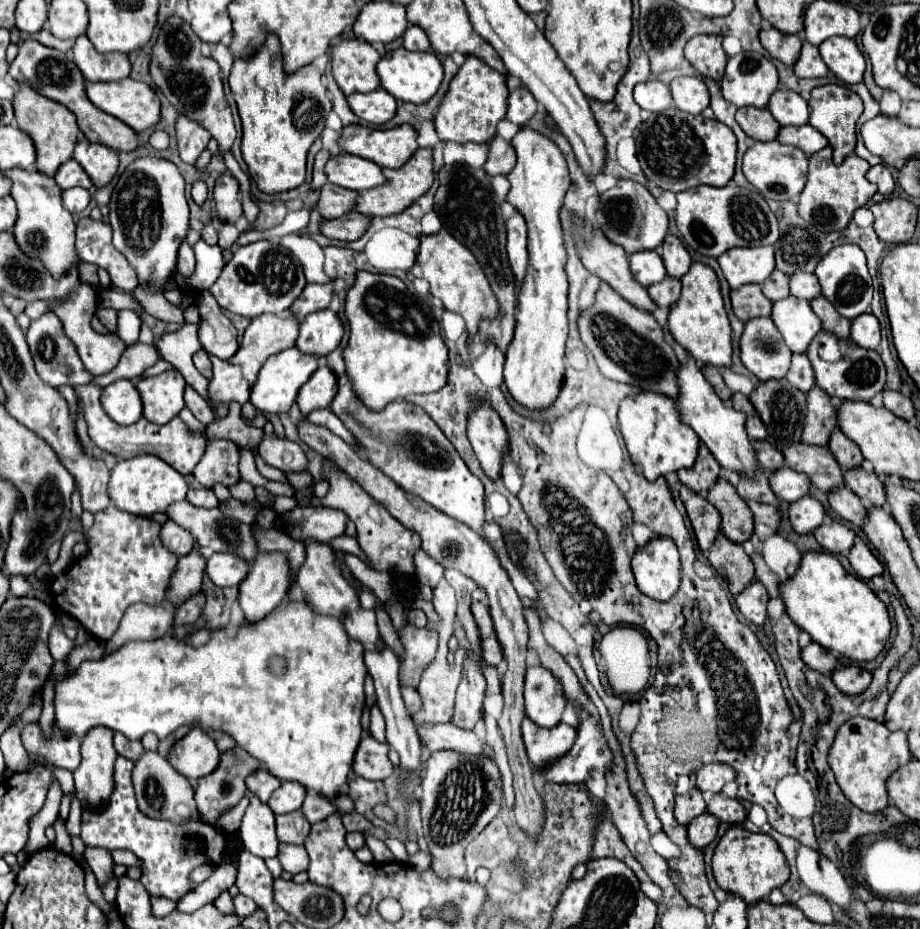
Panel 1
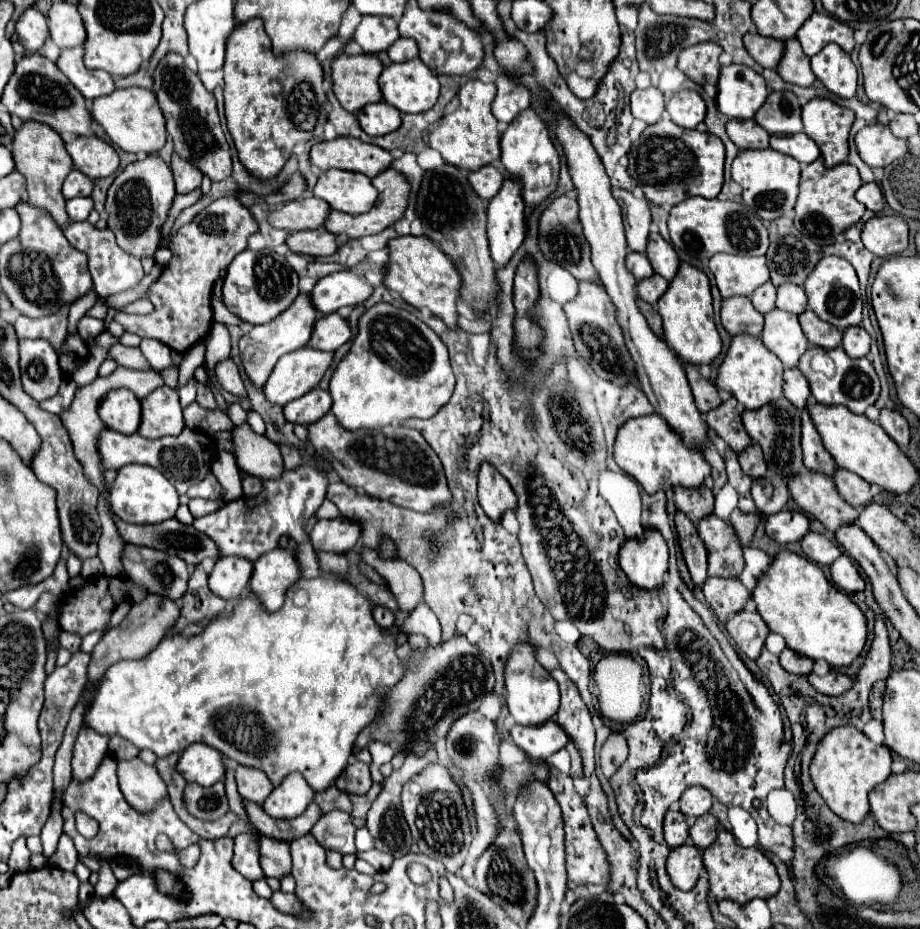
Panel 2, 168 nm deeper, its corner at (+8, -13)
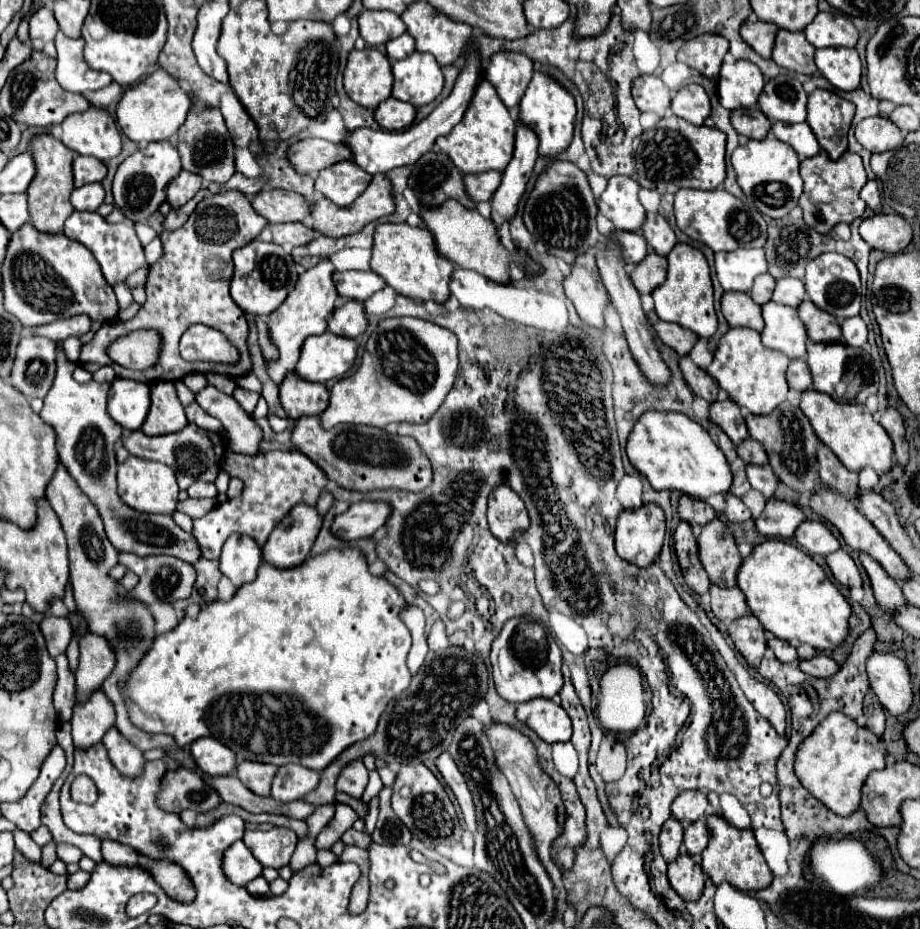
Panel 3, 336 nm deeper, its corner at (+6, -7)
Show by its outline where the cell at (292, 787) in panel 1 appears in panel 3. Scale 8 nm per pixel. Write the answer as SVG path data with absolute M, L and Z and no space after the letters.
M297 764L281 766L273 778L271 796L277 802L301 800L305 794L315 790L315 786L319 784L319 776L321 774L317 770L309 770L305 766L297 766Z

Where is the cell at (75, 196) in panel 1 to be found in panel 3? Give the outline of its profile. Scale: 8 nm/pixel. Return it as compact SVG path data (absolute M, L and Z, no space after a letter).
M101 182L97 184L89 184L89 186L81 186L81 188L75 188L73 194L71 194L71 204L75 206L75 210L97 210L101 204L103 204L103 198L105 198L105 190L101 186Z

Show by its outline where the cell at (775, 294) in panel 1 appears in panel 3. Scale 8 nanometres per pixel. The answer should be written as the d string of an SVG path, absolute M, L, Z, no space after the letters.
M761 274L757 276L757 282L753 282L753 288L751 288L751 298L755 304L765 304L771 300L771 294L773 294L773 288L775 288L775 278L771 274Z

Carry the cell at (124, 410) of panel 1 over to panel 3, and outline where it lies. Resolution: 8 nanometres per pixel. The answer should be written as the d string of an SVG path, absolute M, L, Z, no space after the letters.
M115 378L109 388L109 414L111 418L121 424L125 430L139 430L147 418L151 406L149 384Z

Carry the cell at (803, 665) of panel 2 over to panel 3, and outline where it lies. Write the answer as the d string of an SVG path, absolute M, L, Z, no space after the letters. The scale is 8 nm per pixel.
M771 638L767 640L767 646L775 652L775 656L781 660L781 662L793 662L797 660L797 650L793 644L781 640L781 638Z

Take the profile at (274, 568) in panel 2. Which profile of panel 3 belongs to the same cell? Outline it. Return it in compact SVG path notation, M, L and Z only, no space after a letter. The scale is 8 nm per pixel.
M295 506L263 546L263 560L277 568L293 568L307 560L321 530L323 516L313 506Z

